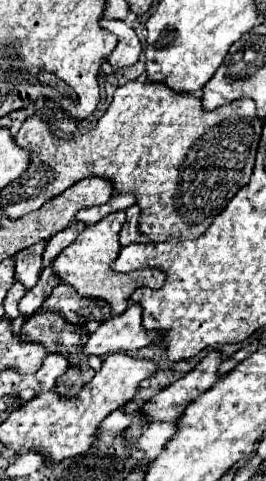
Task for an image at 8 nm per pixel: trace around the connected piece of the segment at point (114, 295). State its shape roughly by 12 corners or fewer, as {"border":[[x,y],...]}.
{"border":[[124,210],[86,226],[52,262],[82,296],[116,314],[138,286],[160,288],[166,270],[112,270]]}

